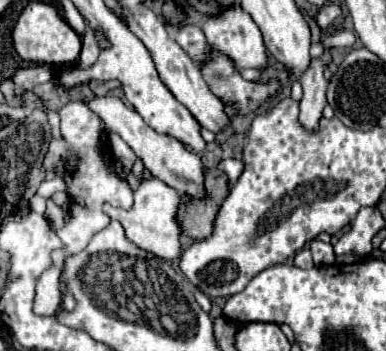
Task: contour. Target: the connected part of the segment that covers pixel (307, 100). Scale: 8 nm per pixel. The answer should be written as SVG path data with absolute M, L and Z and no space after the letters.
M324 49L320 57L310 59L310 67L300 75L300 85L304 89L304 97L300 101L300 123L306 129L316 129L322 117L322 109L326 105L326 79L324 69L332 61L330 49Z

